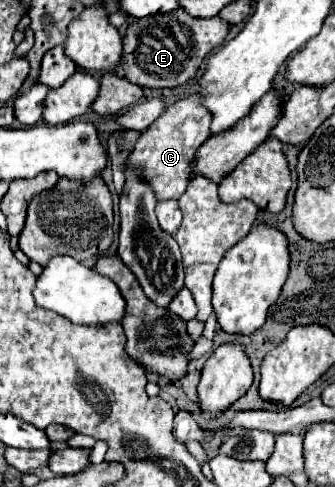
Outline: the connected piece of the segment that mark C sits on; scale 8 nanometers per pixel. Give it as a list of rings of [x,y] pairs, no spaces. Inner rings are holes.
[[[199,92],[189,94],[177,102],[173,102],[137,140],[135,150],[131,152],[127,166],[141,166],[143,176],[153,184],[153,190],[157,194],[157,200],[173,198],[177,200],[193,172],[193,162],[197,156],[197,150],[201,144],[211,136],[211,112],[203,106],[203,98]]]

